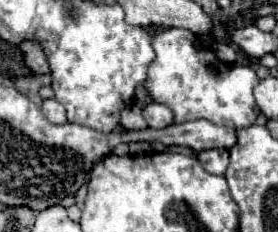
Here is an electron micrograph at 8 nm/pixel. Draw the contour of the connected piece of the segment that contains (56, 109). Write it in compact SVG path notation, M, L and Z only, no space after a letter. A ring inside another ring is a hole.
M43 100L43 106L41 106L45 118L53 124L65 124L67 122L67 116L65 116L65 108L63 104L59 104L57 100Z

